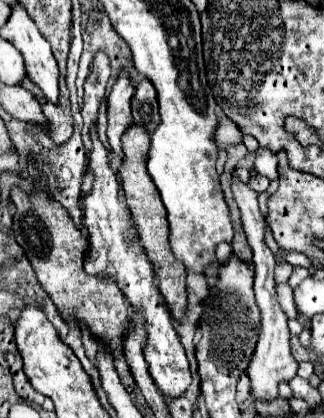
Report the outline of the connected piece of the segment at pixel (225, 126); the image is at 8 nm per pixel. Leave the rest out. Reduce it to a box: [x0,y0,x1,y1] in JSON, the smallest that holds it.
[216,116,242,148]

